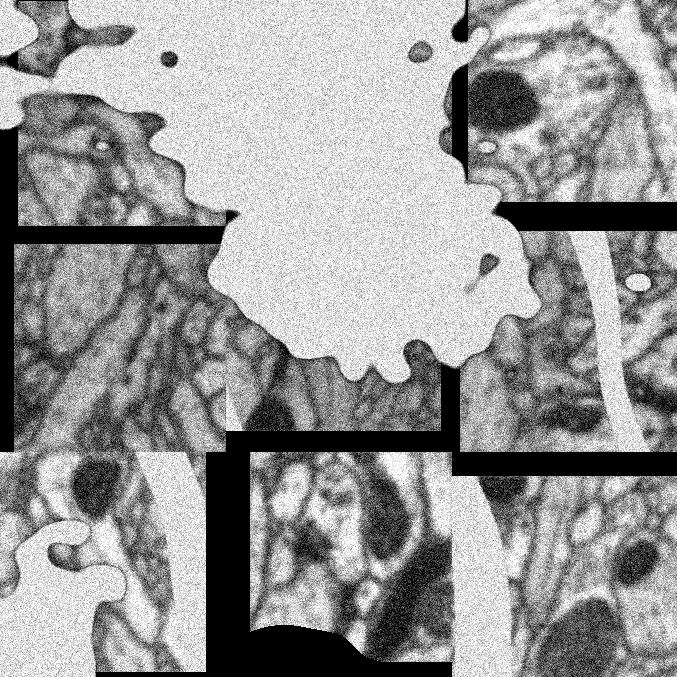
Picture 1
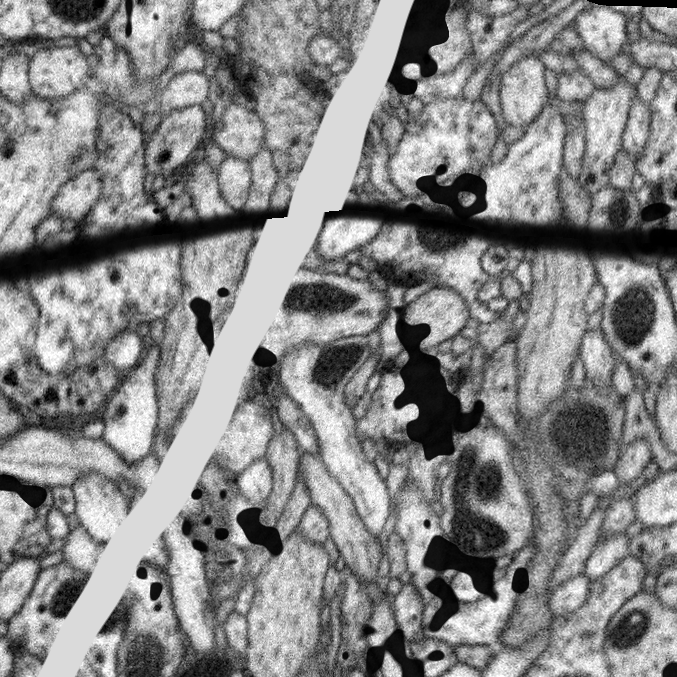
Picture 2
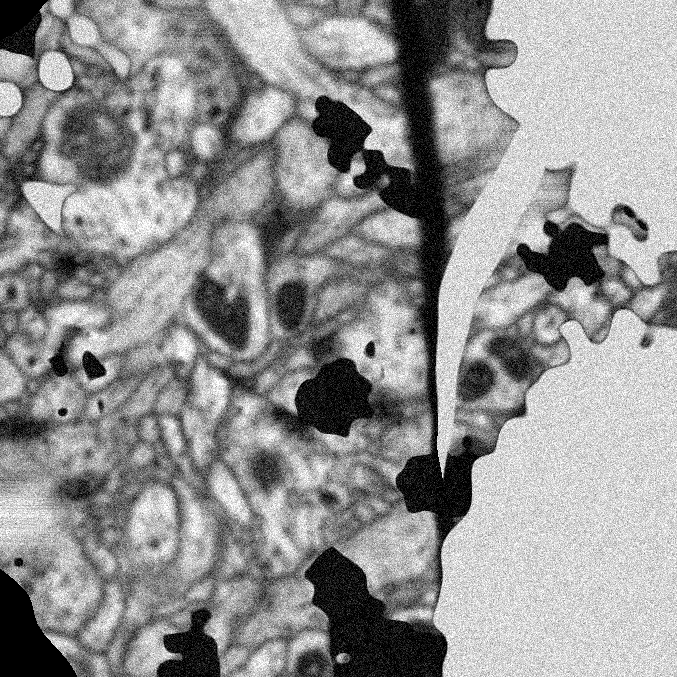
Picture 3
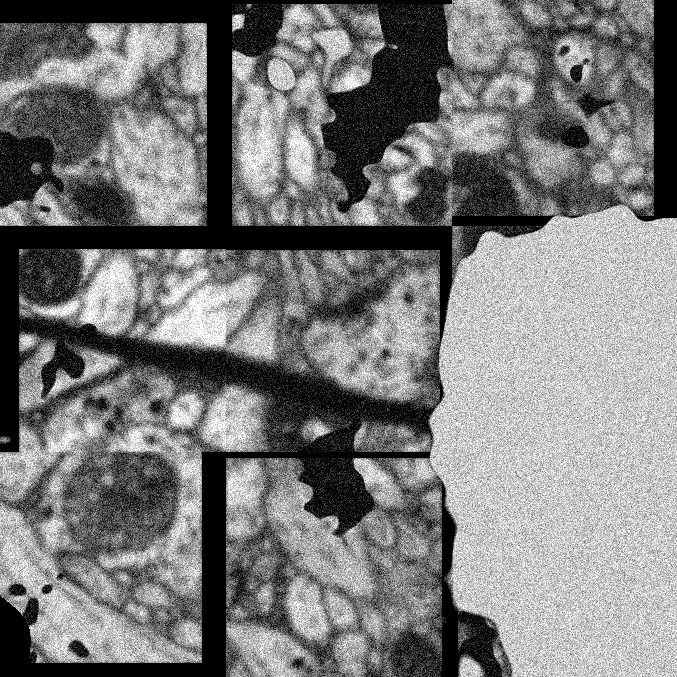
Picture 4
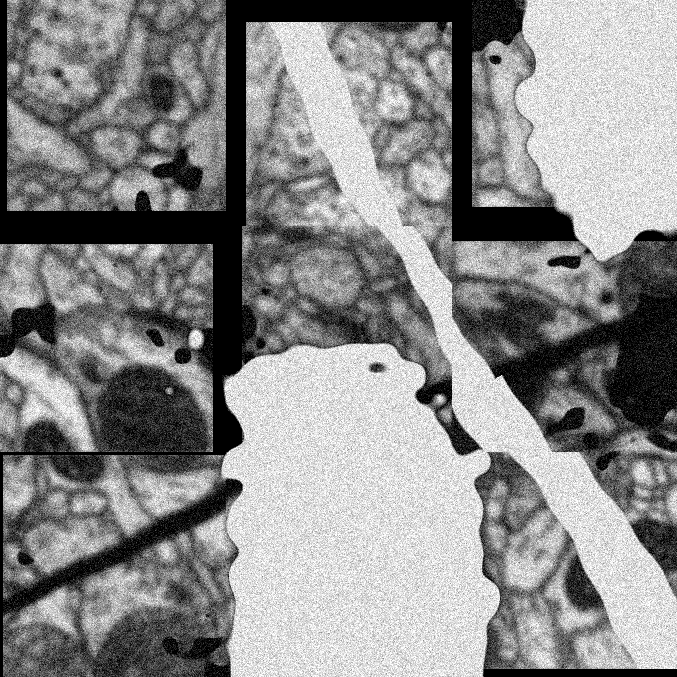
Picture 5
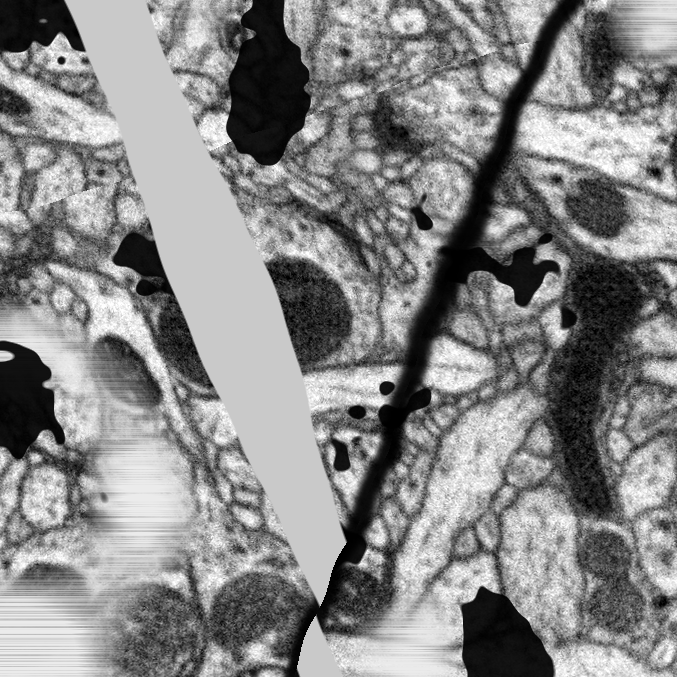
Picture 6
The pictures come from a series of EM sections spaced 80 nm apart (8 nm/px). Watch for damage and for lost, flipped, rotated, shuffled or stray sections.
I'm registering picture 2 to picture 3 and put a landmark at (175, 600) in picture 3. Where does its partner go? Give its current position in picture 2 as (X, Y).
(498, 126)

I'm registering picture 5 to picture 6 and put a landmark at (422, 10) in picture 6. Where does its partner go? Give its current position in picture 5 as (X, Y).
(406, 98)

